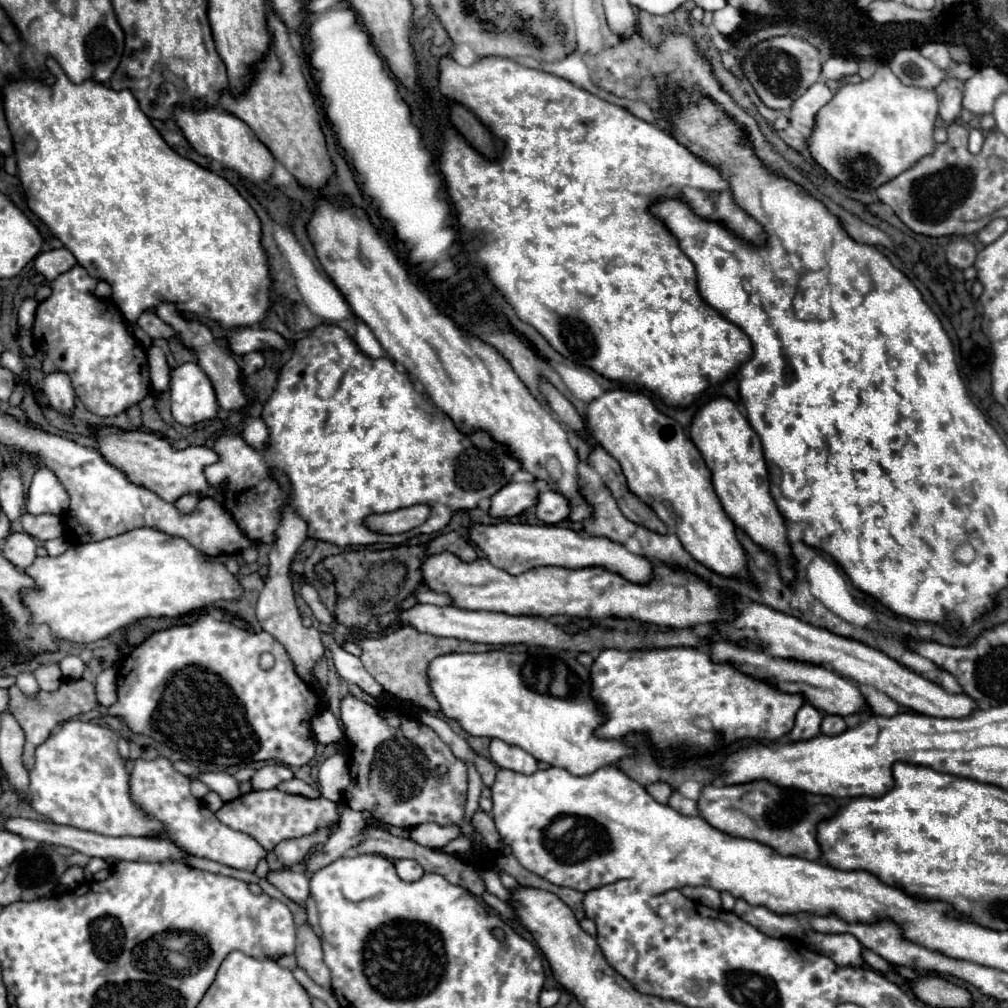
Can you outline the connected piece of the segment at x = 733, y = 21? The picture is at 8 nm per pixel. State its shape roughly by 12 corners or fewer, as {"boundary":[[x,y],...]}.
{"boundary":[[727,5],[713,13],[713,25],[731,35],[743,19],[735,7]]}

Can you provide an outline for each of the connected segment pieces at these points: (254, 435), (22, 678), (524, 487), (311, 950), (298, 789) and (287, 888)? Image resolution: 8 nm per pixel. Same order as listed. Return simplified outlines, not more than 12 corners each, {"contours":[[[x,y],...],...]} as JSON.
{"contours":[[[259,417],[247,419],[243,439],[255,447],[265,447],[267,425]],[[33,673],[17,675],[17,685],[25,695],[39,691]],[[507,483],[491,497],[491,517],[515,517],[535,505],[537,487]],[[297,927],[297,965],[321,987],[331,985],[321,939]],[[301,779],[279,783],[275,789],[283,793],[319,797],[319,791]],[[281,869],[265,879],[297,903],[309,897],[303,873]]]}

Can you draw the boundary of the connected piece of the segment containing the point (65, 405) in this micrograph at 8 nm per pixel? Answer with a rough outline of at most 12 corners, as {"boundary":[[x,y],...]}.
{"boundary":[[47,373],[43,389],[51,409],[71,415],[75,393],[67,373]]}

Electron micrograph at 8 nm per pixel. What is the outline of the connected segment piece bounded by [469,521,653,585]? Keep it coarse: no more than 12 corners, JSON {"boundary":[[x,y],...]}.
{"boundary":[[471,525],[499,569],[603,567],[631,583],[653,563],[607,537],[557,525]]}

